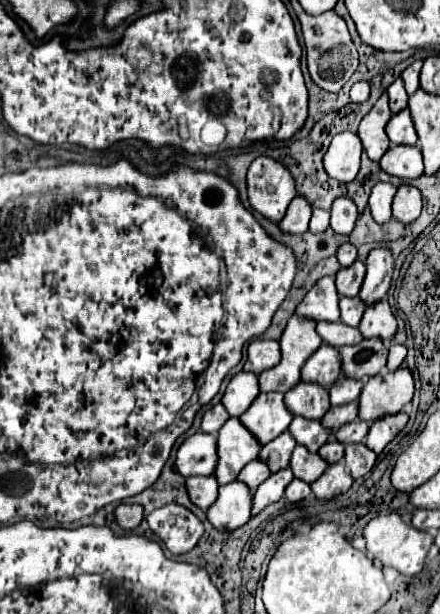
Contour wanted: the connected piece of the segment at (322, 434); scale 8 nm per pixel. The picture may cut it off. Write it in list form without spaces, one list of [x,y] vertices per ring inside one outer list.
[[[295,416],[289,426],[289,434],[295,438],[297,444],[305,446],[311,454],[315,454],[319,446],[333,436],[333,430],[321,428],[319,420],[305,420],[301,416]]]

